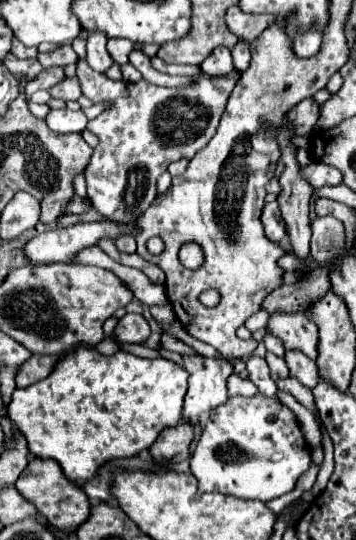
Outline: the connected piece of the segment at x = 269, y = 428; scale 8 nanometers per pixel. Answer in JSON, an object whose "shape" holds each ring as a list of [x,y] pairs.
{"shape":[[[256,393],[254,397],[230,397],[226,405],[218,405],[210,413],[202,437],[190,455],[190,471],[198,479],[202,491],[216,491],[242,499],[258,499],[262,503],[276,499],[294,489],[298,477],[310,467],[310,447],[298,427],[294,413],[278,399]]]}

